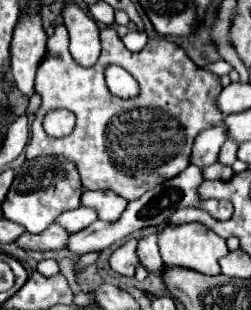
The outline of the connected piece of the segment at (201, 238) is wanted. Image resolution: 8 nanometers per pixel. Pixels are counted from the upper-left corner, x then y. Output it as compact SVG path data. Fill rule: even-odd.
M199 222L161 226L159 250L161 250L161 258L167 266L183 266L183 268L191 268L191 270L203 272L203 274L219 274L221 272L219 258L223 258L229 252L225 246L225 238L217 236L215 232L211 232L207 226L203 226Z

